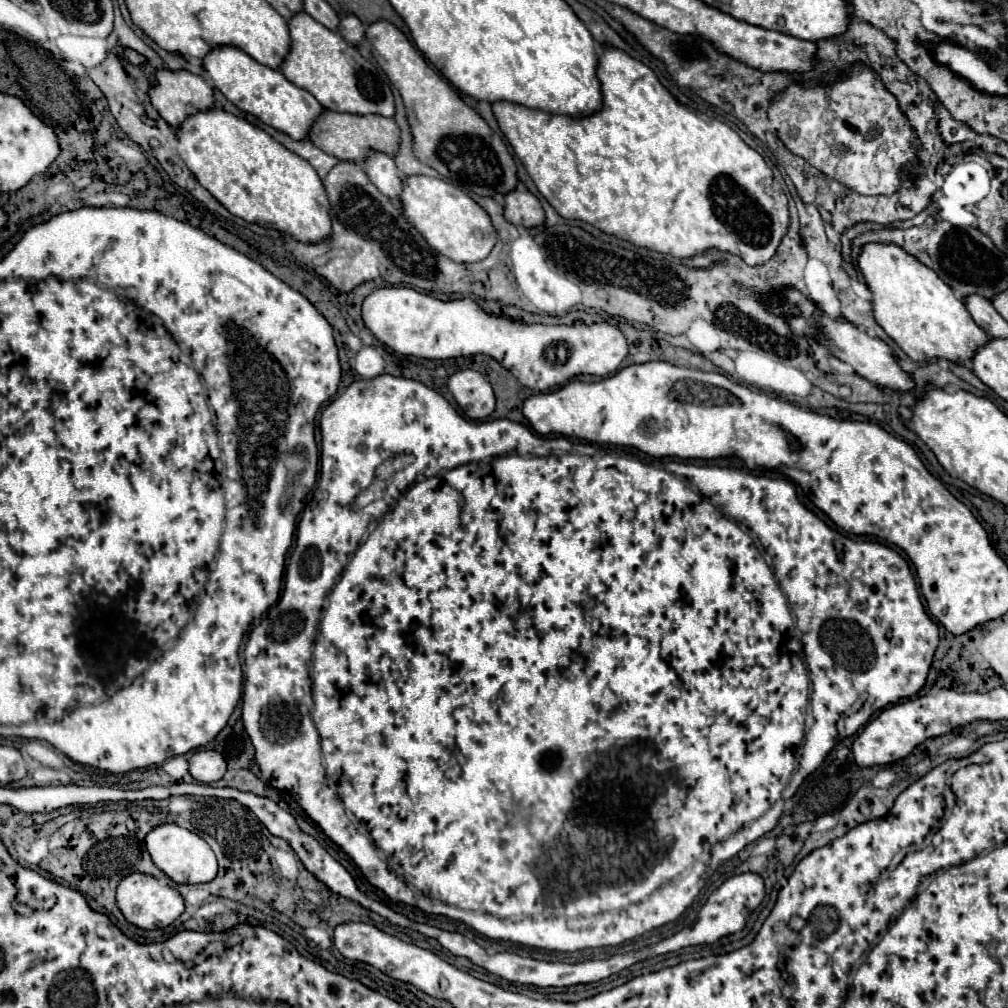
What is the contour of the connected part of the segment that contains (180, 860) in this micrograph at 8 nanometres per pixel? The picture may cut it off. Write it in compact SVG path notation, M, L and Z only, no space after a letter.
M160 824L146 834L146 848L154 864L178 884L202 884L210 882L216 876L218 864L210 846L194 832L178 824Z

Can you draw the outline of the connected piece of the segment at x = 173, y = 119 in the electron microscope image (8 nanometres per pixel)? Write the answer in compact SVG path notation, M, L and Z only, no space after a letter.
M158 68L154 76L156 84L150 90L150 102L170 126L178 126L192 112L214 106L212 86L208 86L208 82L202 76L196 76L188 70L168 70L168 68Z

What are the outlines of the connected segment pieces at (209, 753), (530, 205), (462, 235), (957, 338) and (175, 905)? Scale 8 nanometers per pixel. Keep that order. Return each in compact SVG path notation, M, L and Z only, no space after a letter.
M200 750L188 760L188 764L190 764L190 774L204 784L220 780L226 772L226 760L216 750Z
M514 188L504 196L504 218L514 226L532 228L544 222L544 210L532 192Z
M422 174L402 178L398 202L402 204L402 216L424 236L424 240L436 248L436 252L452 258L454 262L484 260L496 244L496 232L488 214L466 192L442 178Z
M870 242L858 254L858 268L872 294L874 320L882 330L916 362L932 358L968 362L988 336L968 314L966 306L954 296L938 274L896 244Z
M134 872L134 874L128 874L126 878L122 878L122 882L118 884L116 900L118 900L118 908L124 914L124 918L144 930L166 928L184 912L184 898L180 896L178 890L174 890L172 886L160 884L150 874L140 874L140 872Z

